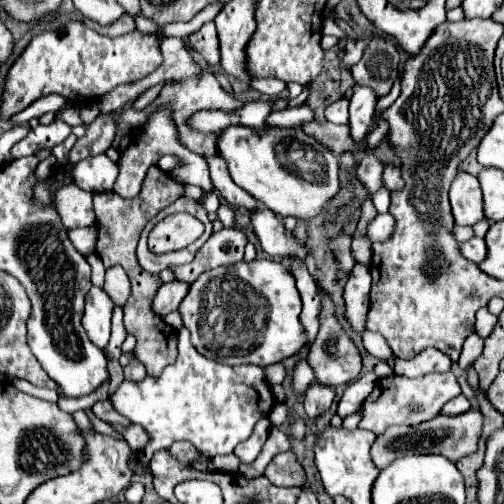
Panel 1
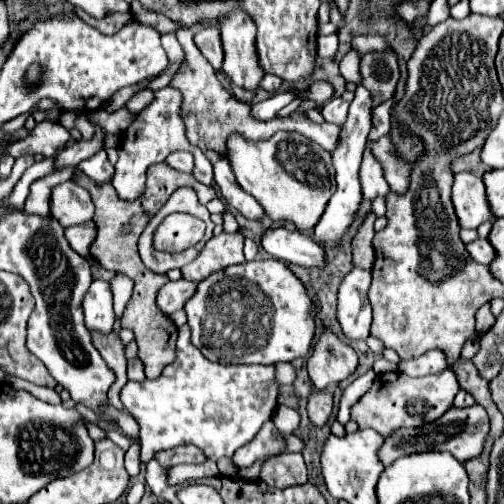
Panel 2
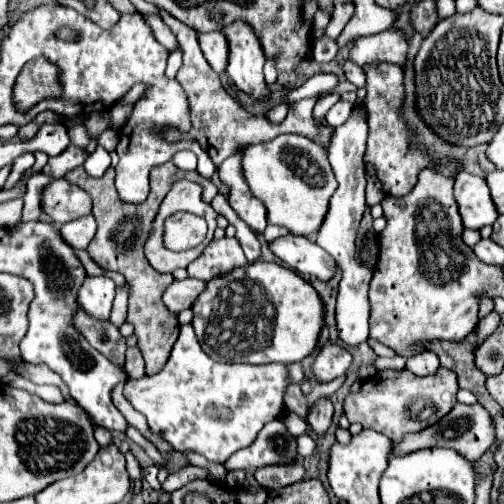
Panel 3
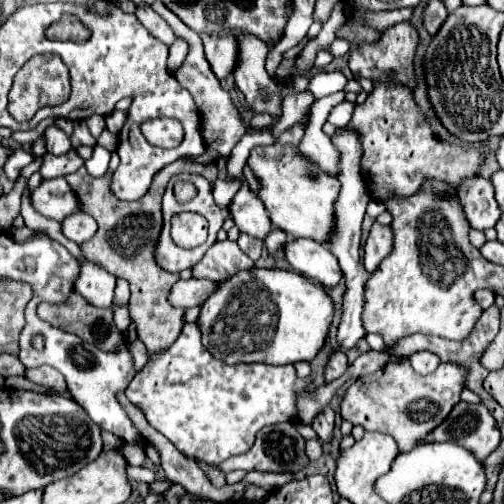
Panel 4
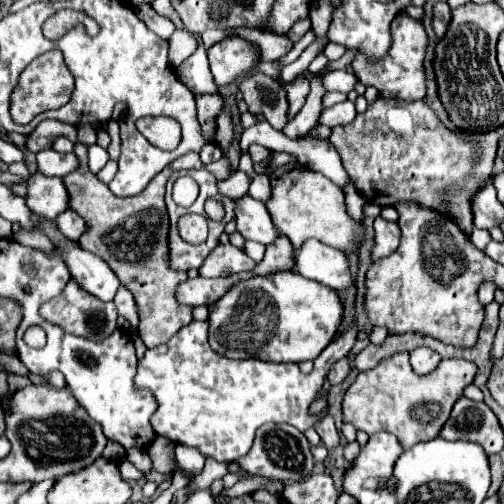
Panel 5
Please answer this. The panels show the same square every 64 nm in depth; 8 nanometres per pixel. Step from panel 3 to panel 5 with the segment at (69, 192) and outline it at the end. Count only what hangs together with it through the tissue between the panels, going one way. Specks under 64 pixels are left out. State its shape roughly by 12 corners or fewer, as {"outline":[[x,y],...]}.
{"outline":[[40,172],[26,182],[26,204],[50,220],[68,210],[62,178]]}

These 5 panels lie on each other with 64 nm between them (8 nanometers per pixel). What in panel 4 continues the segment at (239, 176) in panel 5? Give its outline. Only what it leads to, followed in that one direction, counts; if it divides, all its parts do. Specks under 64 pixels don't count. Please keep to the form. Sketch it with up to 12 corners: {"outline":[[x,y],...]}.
{"outline":[[217,179],[213,196],[217,205],[228,207],[241,181]]}

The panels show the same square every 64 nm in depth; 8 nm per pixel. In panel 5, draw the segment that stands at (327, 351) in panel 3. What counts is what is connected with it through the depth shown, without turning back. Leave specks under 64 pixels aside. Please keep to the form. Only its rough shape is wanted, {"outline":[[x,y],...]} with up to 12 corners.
{"outline":[[342,358],[332,366],[328,382],[338,386],[350,374],[350,360]]}

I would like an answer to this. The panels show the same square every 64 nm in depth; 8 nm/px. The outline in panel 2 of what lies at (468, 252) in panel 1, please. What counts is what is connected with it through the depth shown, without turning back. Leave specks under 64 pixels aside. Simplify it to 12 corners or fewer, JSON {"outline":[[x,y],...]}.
{"outline":[[486,238],[470,242],[470,256],[480,264],[496,258],[494,246]]}

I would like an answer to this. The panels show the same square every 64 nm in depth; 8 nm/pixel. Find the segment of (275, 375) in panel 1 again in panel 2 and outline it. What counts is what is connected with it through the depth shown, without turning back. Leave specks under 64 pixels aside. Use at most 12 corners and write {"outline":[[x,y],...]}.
{"outline":[[288,362],[276,364],[280,384],[292,384],[296,370]]}

